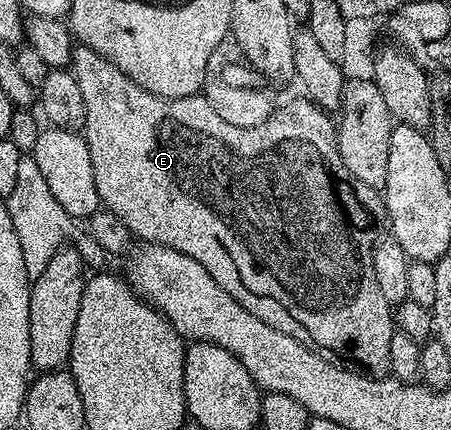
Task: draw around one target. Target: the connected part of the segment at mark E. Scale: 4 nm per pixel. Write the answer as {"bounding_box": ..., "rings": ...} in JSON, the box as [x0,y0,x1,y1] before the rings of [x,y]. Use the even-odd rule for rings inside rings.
{"bounding_box":[70,45,394,376],"rings":[[[77,45],[72,52],[70,69],[78,80],[78,88],[82,91],[82,101],[86,103],[86,120],[82,131],[88,142],[90,164],[94,172],[94,188],[98,188],[100,205],[105,210],[114,212],[122,224],[132,234],[133,239],[144,244],[174,248],[190,260],[198,260],[216,283],[246,312],[254,312],[258,320],[270,324],[270,328],[278,328],[278,332],[286,332],[286,336],[294,336],[298,344],[310,348],[318,356],[335,362],[341,366],[355,368],[369,376],[384,376],[389,373],[390,340],[394,333],[394,310],[382,296],[382,288],[378,288],[378,280],[374,280],[374,260],[372,251],[376,249],[378,235],[381,233],[380,221],[386,218],[383,197],[374,189],[358,180],[350,173],[350,168],[342,164],[342,156],[336,147],[336,126],[327,113],[315,102],[300,96],[297,102],[288,102],[277,109],[262,124],[251,128],[242,128],[238,124],[226,124],[218,112],[203,96],[191,98],[160,98],[142,89],[126,72],[122,72],[106,56],[94,52],[88,46]]]}

